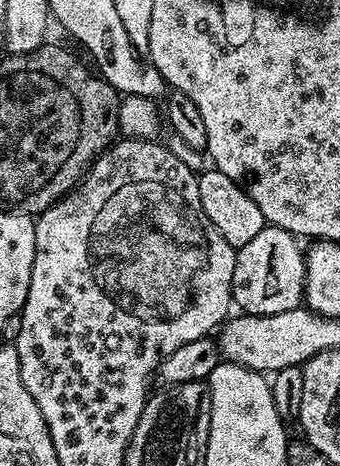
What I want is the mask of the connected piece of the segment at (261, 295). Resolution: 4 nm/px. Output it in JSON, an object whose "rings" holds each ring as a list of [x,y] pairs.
{"rings":[[[265,227],[252,238],[243,248],[234,253],[236,266],[232,270],[232,282],[230,283],[230,299],[238,304],[243,313],[248,316],[267,316],[268,314],[284,314],[284,310],[292,310],[303,303],[306,291],[306,258],[304,248],[299,237],[294,236],[288,230]]]}

